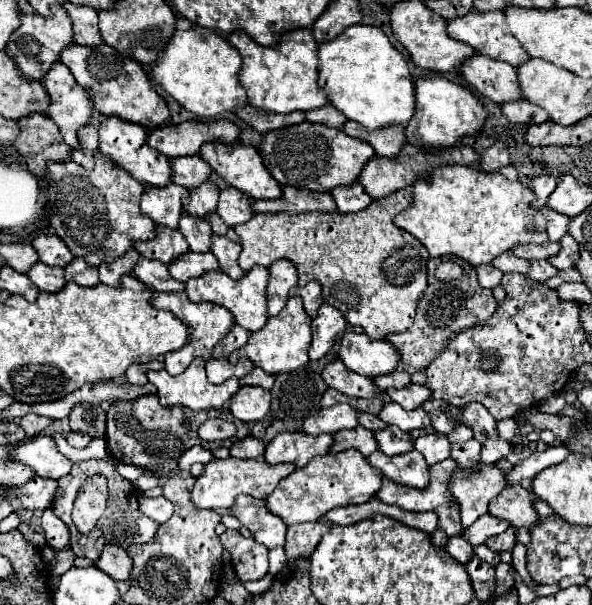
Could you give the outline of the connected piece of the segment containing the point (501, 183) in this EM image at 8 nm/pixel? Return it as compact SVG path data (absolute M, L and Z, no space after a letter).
M449 165L437 167L429 177L417 181L413 185L413 205L395 217L395 225L417 237L431 257L455 255L473 267L491 263L503 251L513 249L515 245L543 245L549 241L547 237L547 221L543 213L531 207L535 201L535 193L519 181L509 181L501 173L485 173L475 167L465 165Z

